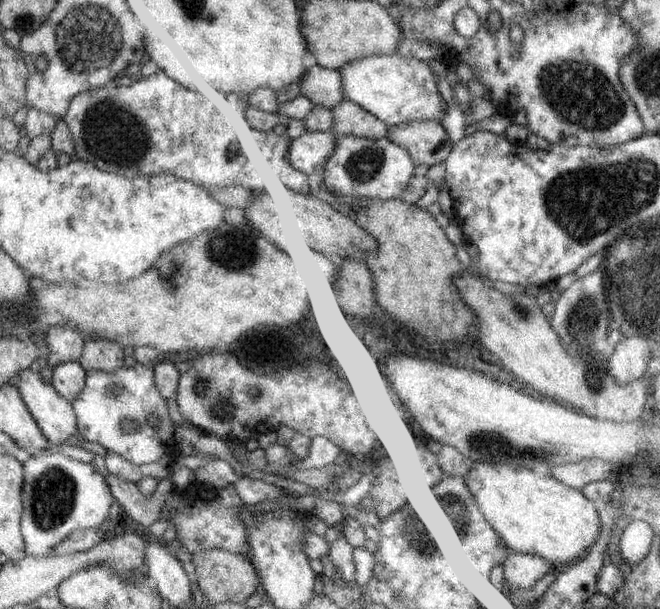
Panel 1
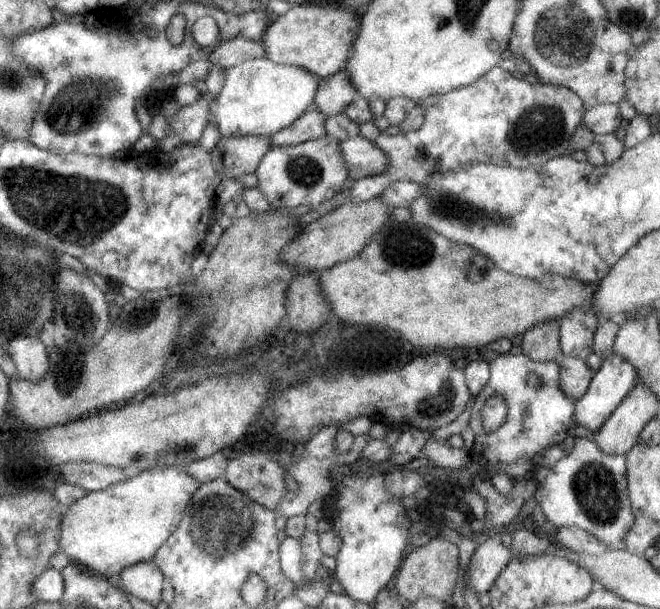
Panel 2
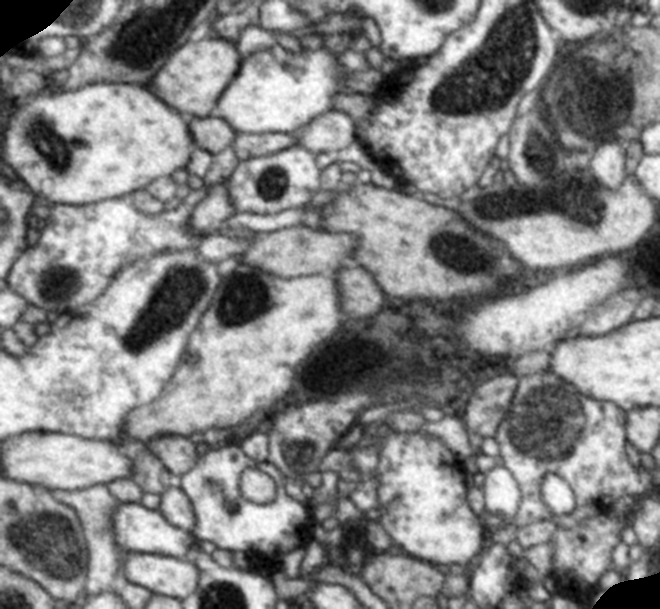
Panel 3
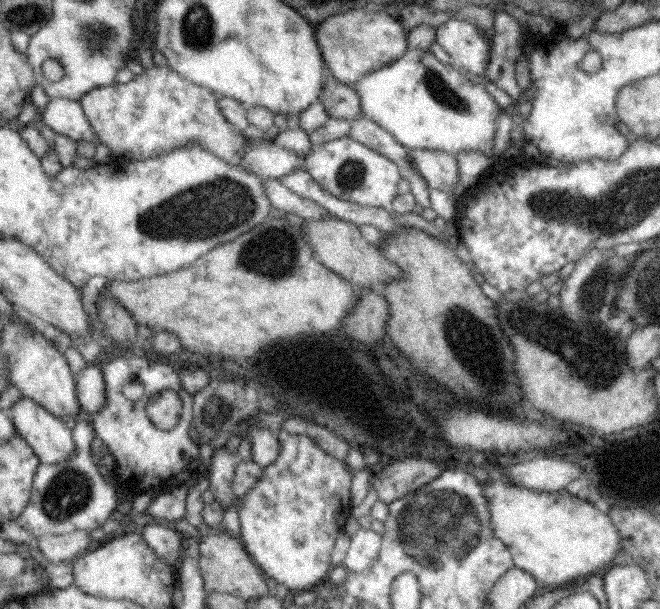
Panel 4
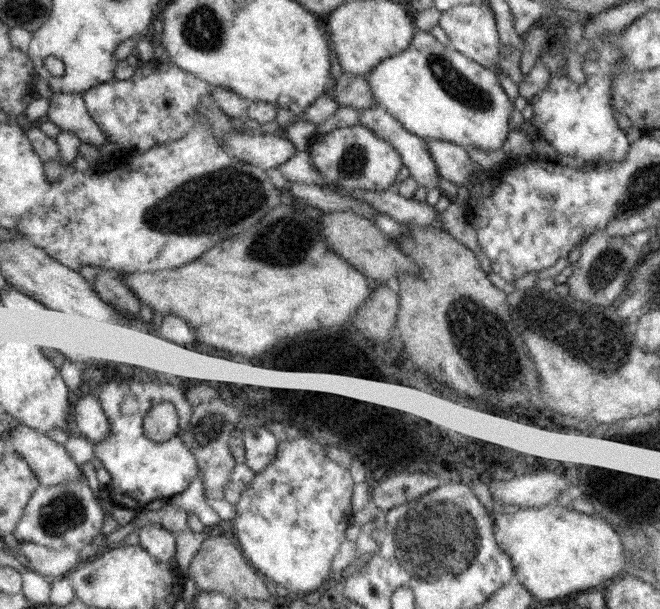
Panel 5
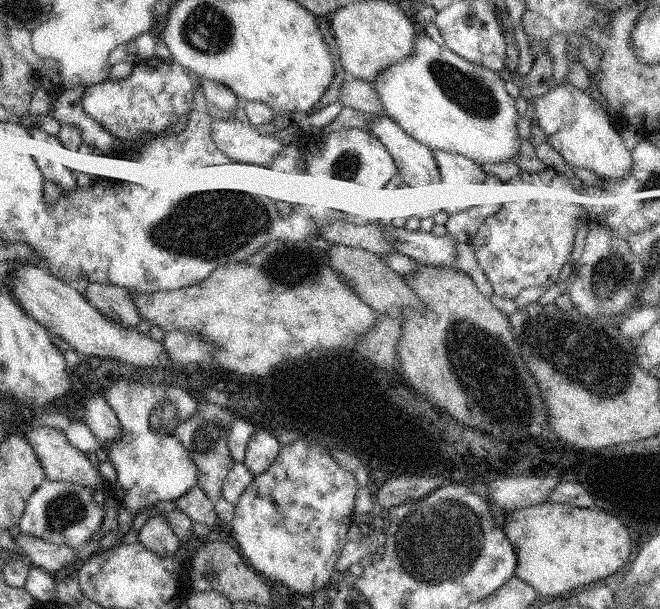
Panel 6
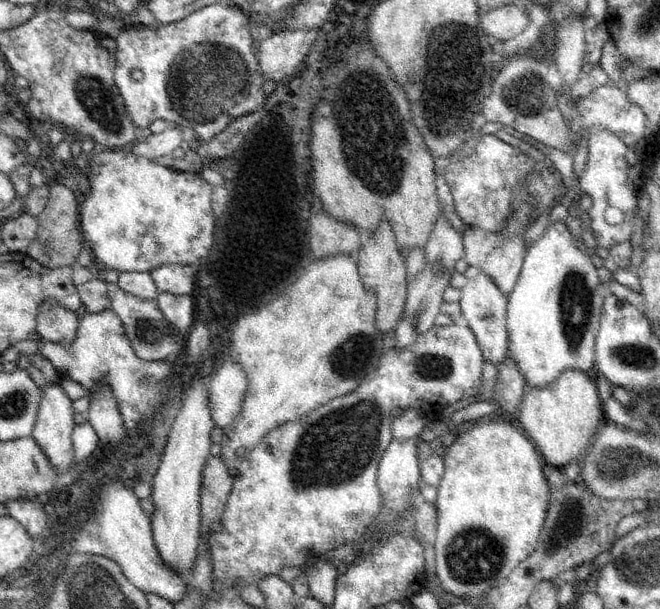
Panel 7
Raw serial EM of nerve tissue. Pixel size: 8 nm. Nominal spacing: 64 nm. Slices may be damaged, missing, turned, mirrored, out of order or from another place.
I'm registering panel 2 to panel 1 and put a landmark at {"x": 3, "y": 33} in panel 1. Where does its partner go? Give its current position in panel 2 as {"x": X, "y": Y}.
{"x": 650, "y": 30}

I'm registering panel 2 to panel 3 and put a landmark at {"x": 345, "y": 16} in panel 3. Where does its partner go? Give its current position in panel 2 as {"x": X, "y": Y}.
{"x": 150, "y": 78}

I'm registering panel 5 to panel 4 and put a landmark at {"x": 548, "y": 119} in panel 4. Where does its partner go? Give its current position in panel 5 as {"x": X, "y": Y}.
{"x": 550, "y": 110}

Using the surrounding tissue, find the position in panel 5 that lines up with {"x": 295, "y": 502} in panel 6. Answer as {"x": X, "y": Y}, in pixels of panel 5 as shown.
{"x": 294, "y": 499}

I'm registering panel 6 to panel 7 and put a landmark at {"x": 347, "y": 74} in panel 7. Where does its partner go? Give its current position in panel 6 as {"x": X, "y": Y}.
{"x": 526, "y": 436}

